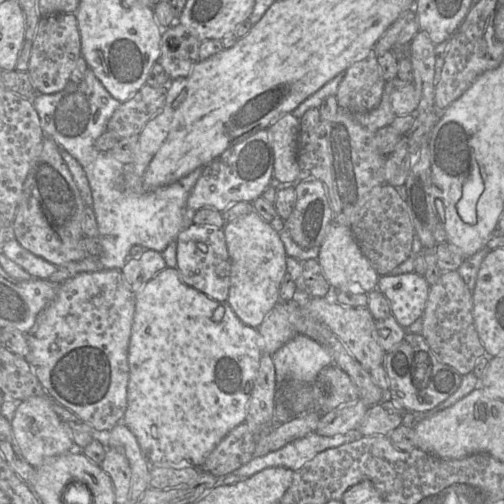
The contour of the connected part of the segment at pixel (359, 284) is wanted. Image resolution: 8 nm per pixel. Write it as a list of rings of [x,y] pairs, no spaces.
[[[332,223],[320,245],[317,258],[332,291],[350,291],[352,293],[369,293],[377,289],[380,276],[361,251],[351,229]]]

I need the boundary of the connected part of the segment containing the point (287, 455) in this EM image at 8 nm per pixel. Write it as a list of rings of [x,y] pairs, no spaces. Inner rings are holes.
[[[352,430],[346,434],[338,434],[332,437],[321,436],[315,432],[310,433],[279,450],[261,457],[252,458],[247,464],[235,470],[233,474],[242,478],[248,478],[269,467],[284,467],[295,472],[311,461],[317,454],[354,442],[360,438],[362,436],[358,430]]]

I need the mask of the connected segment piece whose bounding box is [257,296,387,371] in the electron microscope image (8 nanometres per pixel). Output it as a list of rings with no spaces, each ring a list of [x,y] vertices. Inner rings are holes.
[[[331,296],[295,298],[288,302],[279,301],[257,327],[257,345],[262,354],[273,355],[278,349],[299,333],[297,320],[315,318],[326,324],[344,343],[348,351],[363,366],[371,369],[383,365],[386,353],[377,342],[376,320],[367,307],[353,308],[338,304]]]

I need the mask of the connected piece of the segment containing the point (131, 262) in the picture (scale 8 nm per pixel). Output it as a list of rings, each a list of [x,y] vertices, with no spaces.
[[[145,250],[139,258],[129,258],[120,271],[129,288],[136,294],[166,267],[160,252]]]

